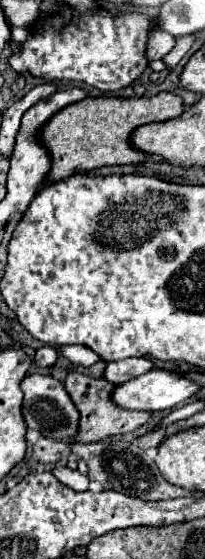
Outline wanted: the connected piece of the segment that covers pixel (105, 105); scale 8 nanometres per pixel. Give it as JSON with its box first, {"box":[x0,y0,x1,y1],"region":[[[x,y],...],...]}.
{"box":[39,92,183,182],"region":[[[159,92],[155,96],[143,98],[117,98],[117,96],[97,96],[85,98],[81,102],[69,104],[47,120],[39,130],[39,140],[51,156],[51,168],[47,172],[47,182],[59,182],[79,172],[89,172],[93,168],[113,166],[113,164],[133,164],[143,162],[147,156],[137,152],[129,136],[131,132],[149,122],[165,122],[181,116],[183,100],[173,92]]]}

